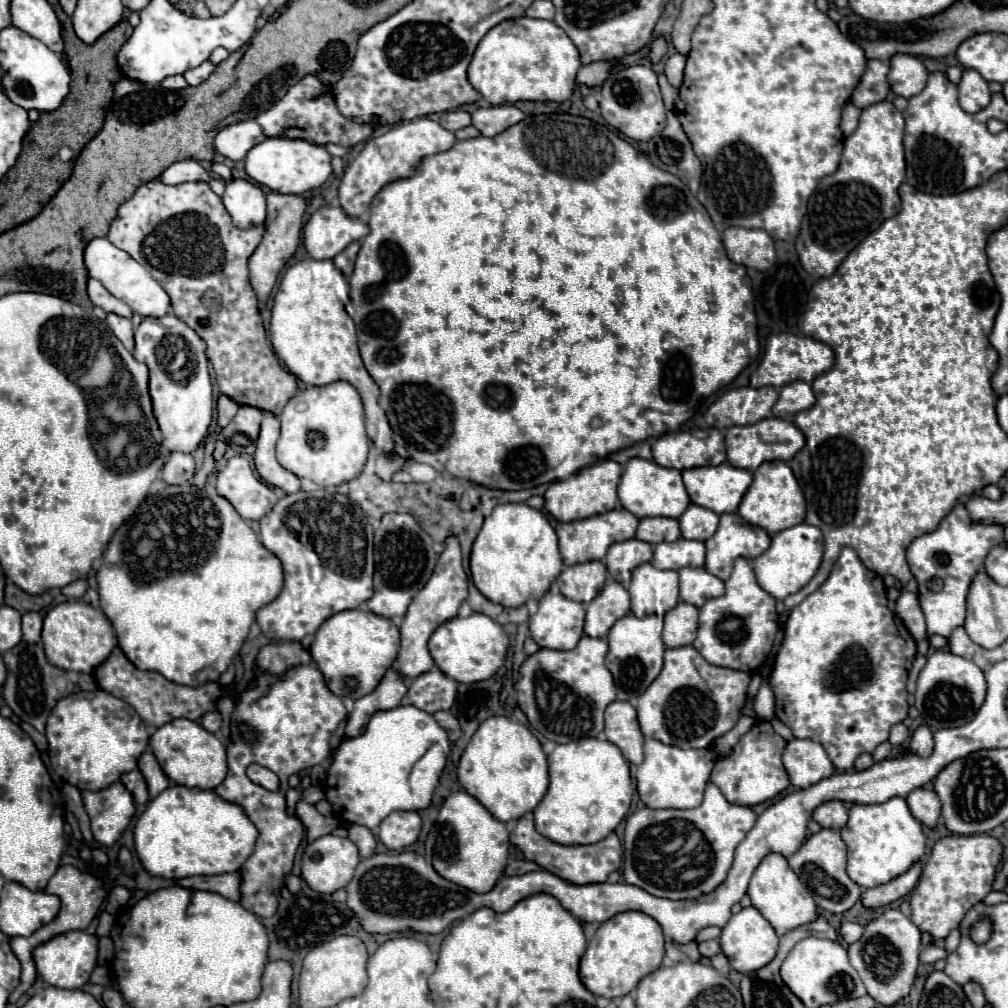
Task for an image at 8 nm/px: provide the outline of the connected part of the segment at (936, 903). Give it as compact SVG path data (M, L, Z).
M988 833L948 835L940 839L926 861L920 883L910 895L912 923L922 933L928 931L934 941L946 939L948 933L960 925L966 911L992 891L992 881L1002 861L1002 851L1004 847L1000 841Z

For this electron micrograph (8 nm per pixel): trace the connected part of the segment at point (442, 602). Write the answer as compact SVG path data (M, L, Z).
M450 537L446 541L444 553L438 557L438 563L436 563L436 569L434 569L430 581L412 599L412 603L404 615L404 623L400 627L402 645L400 645L400 653L398 653L398 661L396 661L396 671L404 679L414 679L414 677L430 671L436 665L432 655L428 653L428 639L438 625L442 625L458 615L458 607L462 605L462 601L466 597L468 597L468 575L462 567L460 545L458 545L456 537Z

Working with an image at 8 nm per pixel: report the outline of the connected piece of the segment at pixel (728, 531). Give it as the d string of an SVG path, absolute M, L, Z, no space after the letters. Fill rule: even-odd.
M738 513L720 517L716 533L706 543L706 571L726 581L738 557L756 559L770 547L770 535L762 527L746 523Z

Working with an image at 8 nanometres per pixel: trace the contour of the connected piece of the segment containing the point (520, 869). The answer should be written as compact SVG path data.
M516 859L512 863L506 865L506 875L524 875L524 873L530 873L530 871L538 871L538 863L534 861L526 861L526 859Z

